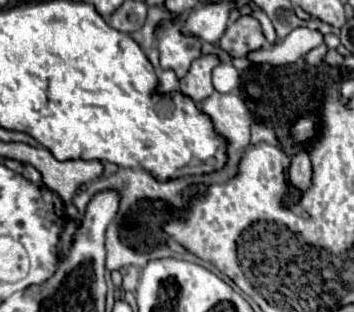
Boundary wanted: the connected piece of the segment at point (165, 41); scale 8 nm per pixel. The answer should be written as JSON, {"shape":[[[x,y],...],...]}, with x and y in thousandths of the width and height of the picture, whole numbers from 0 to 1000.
{"shape":[[[469,64],[446,96],[446,160],[452,160],[452,212],[469,224],[492,224],[503,250],[520,250],[542,192],[554,192],[565,167],[565,128],[542,115],[520,115],[508,103],[508,77]]]}

